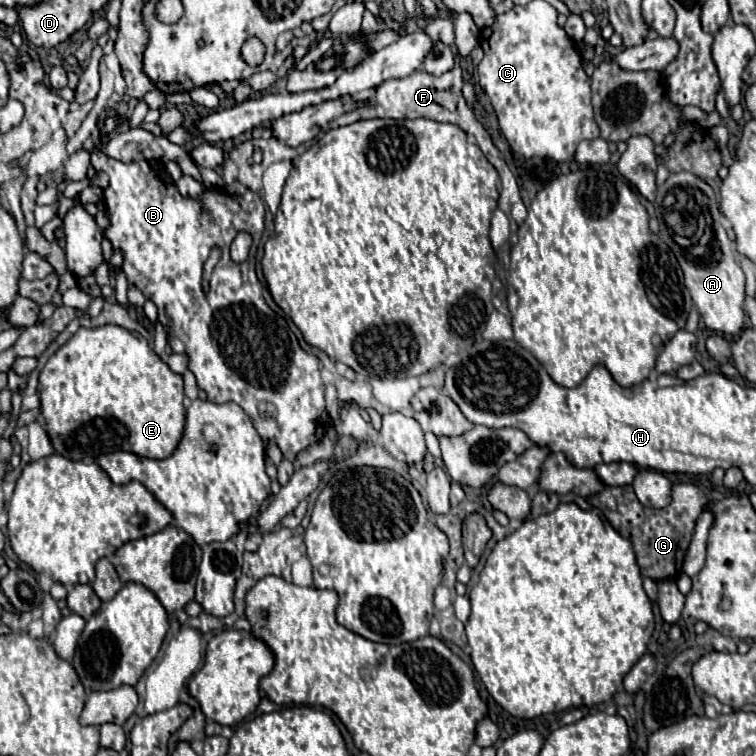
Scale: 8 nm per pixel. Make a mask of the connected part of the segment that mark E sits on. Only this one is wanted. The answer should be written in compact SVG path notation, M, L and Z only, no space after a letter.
M117 324L79 328L45 364L39 392L55 452L71 460L93 462L99 454L117 450L167 458L183 436L183 376L175 374L143 336Z

